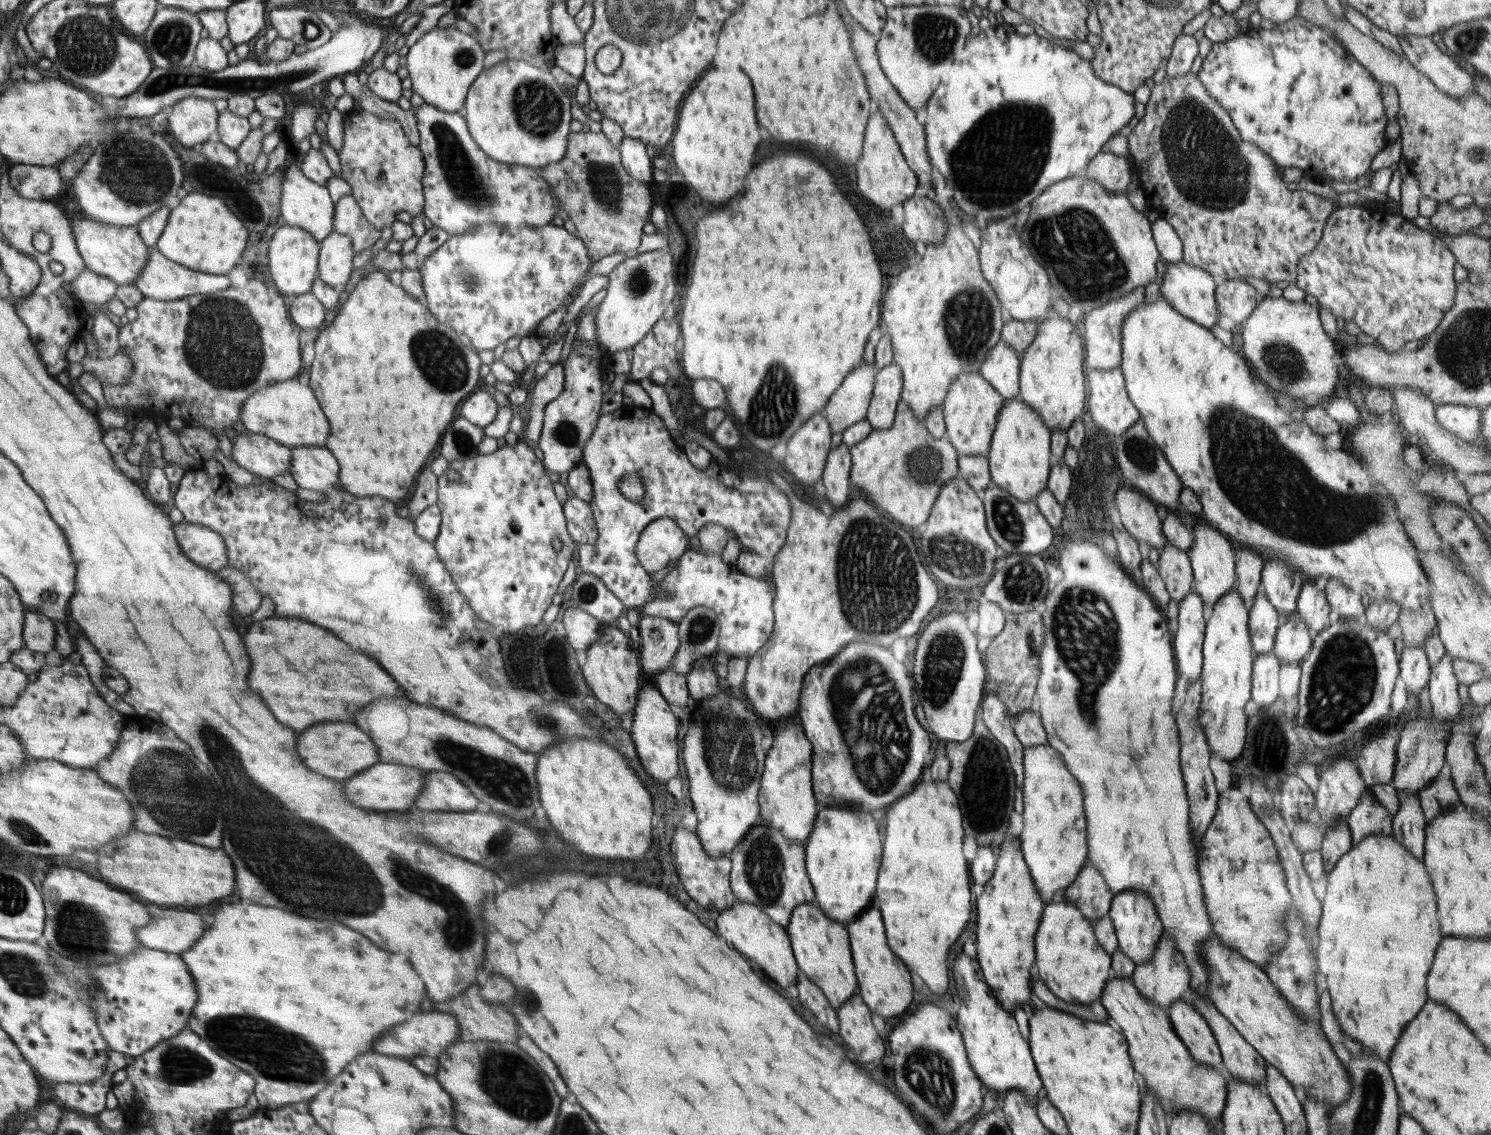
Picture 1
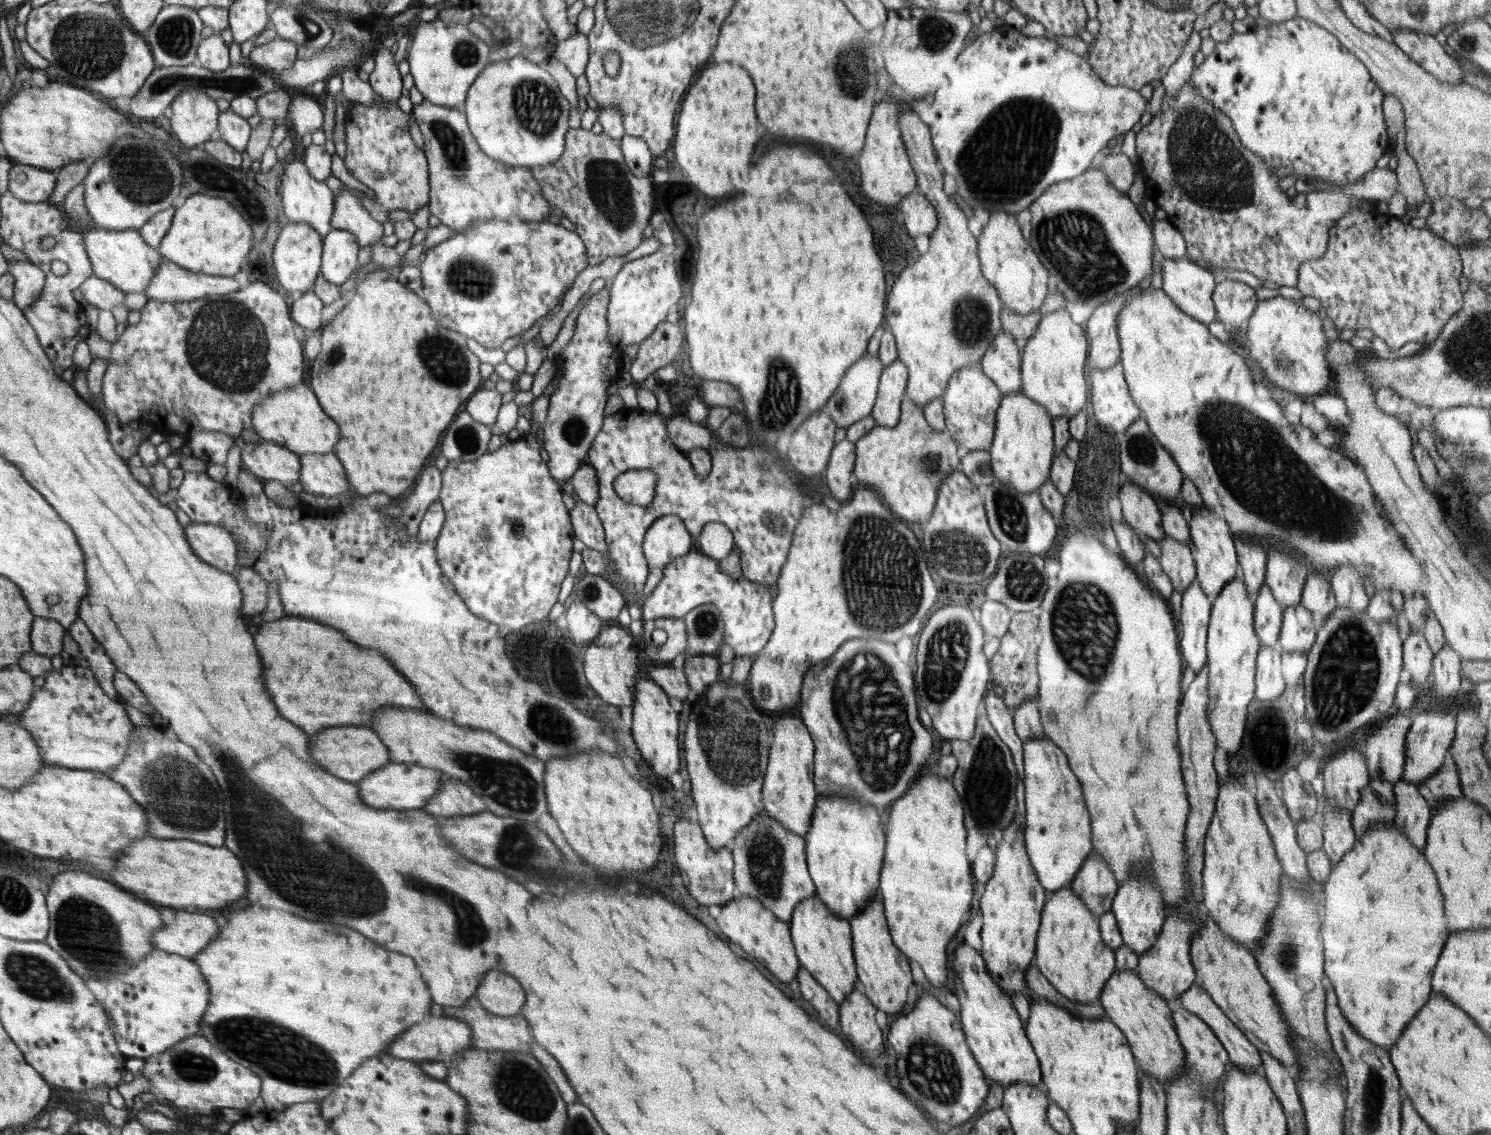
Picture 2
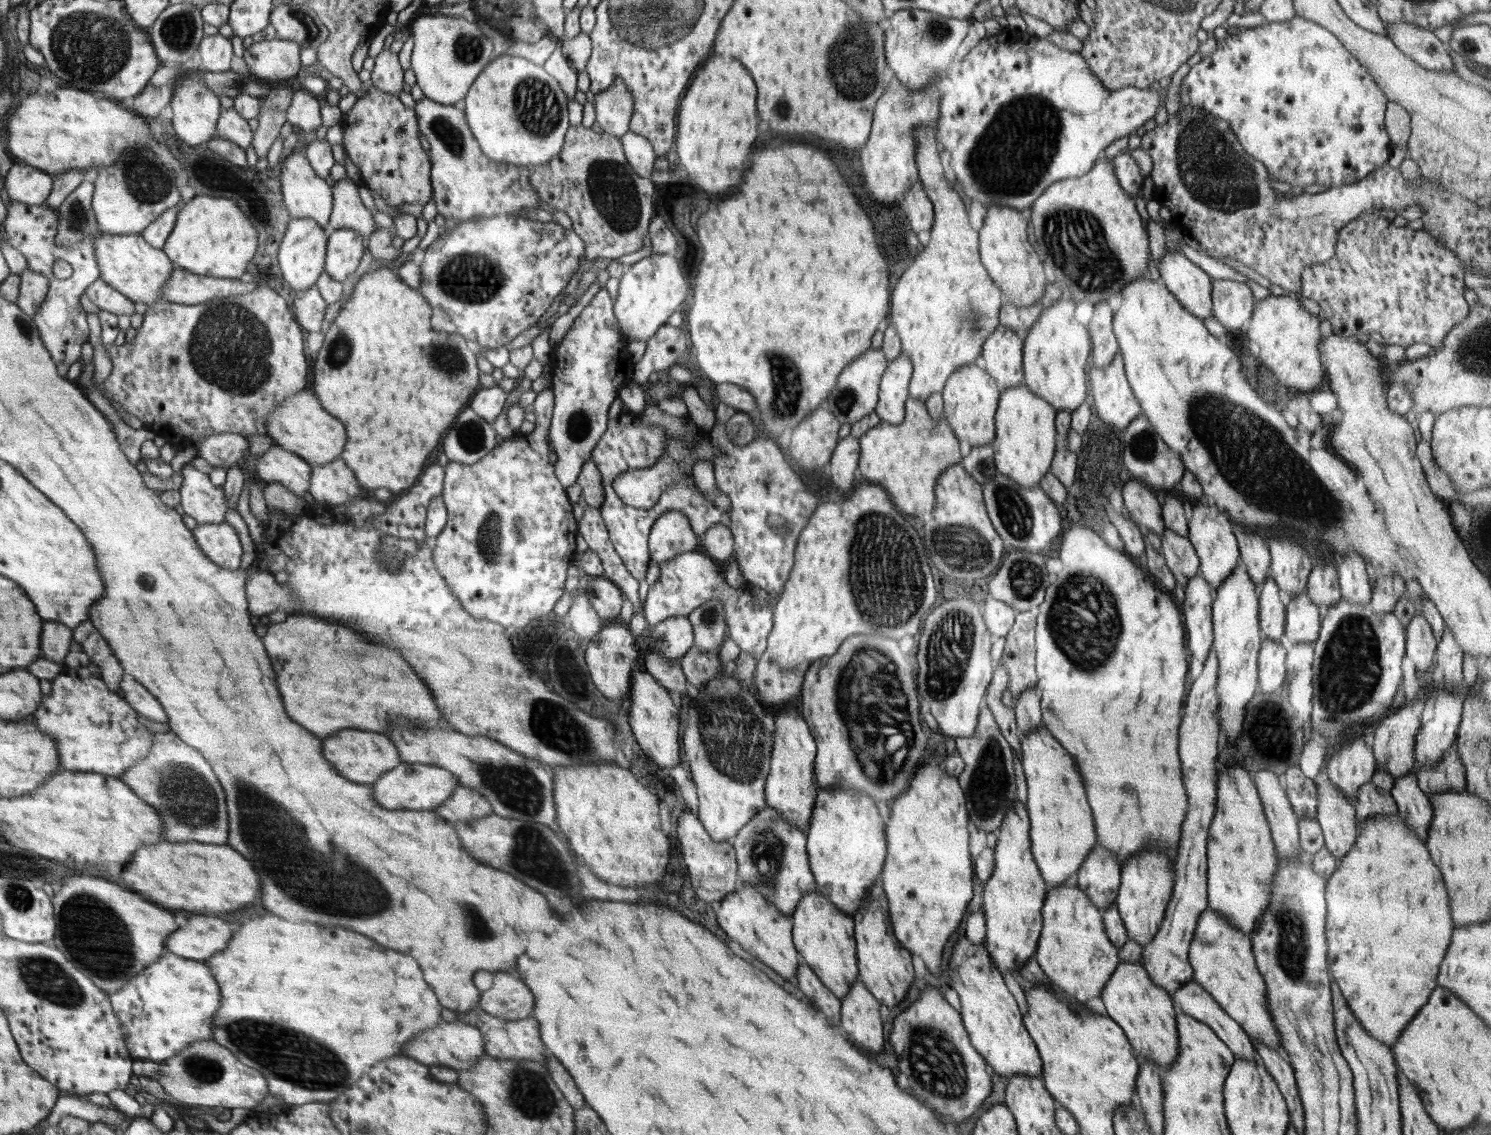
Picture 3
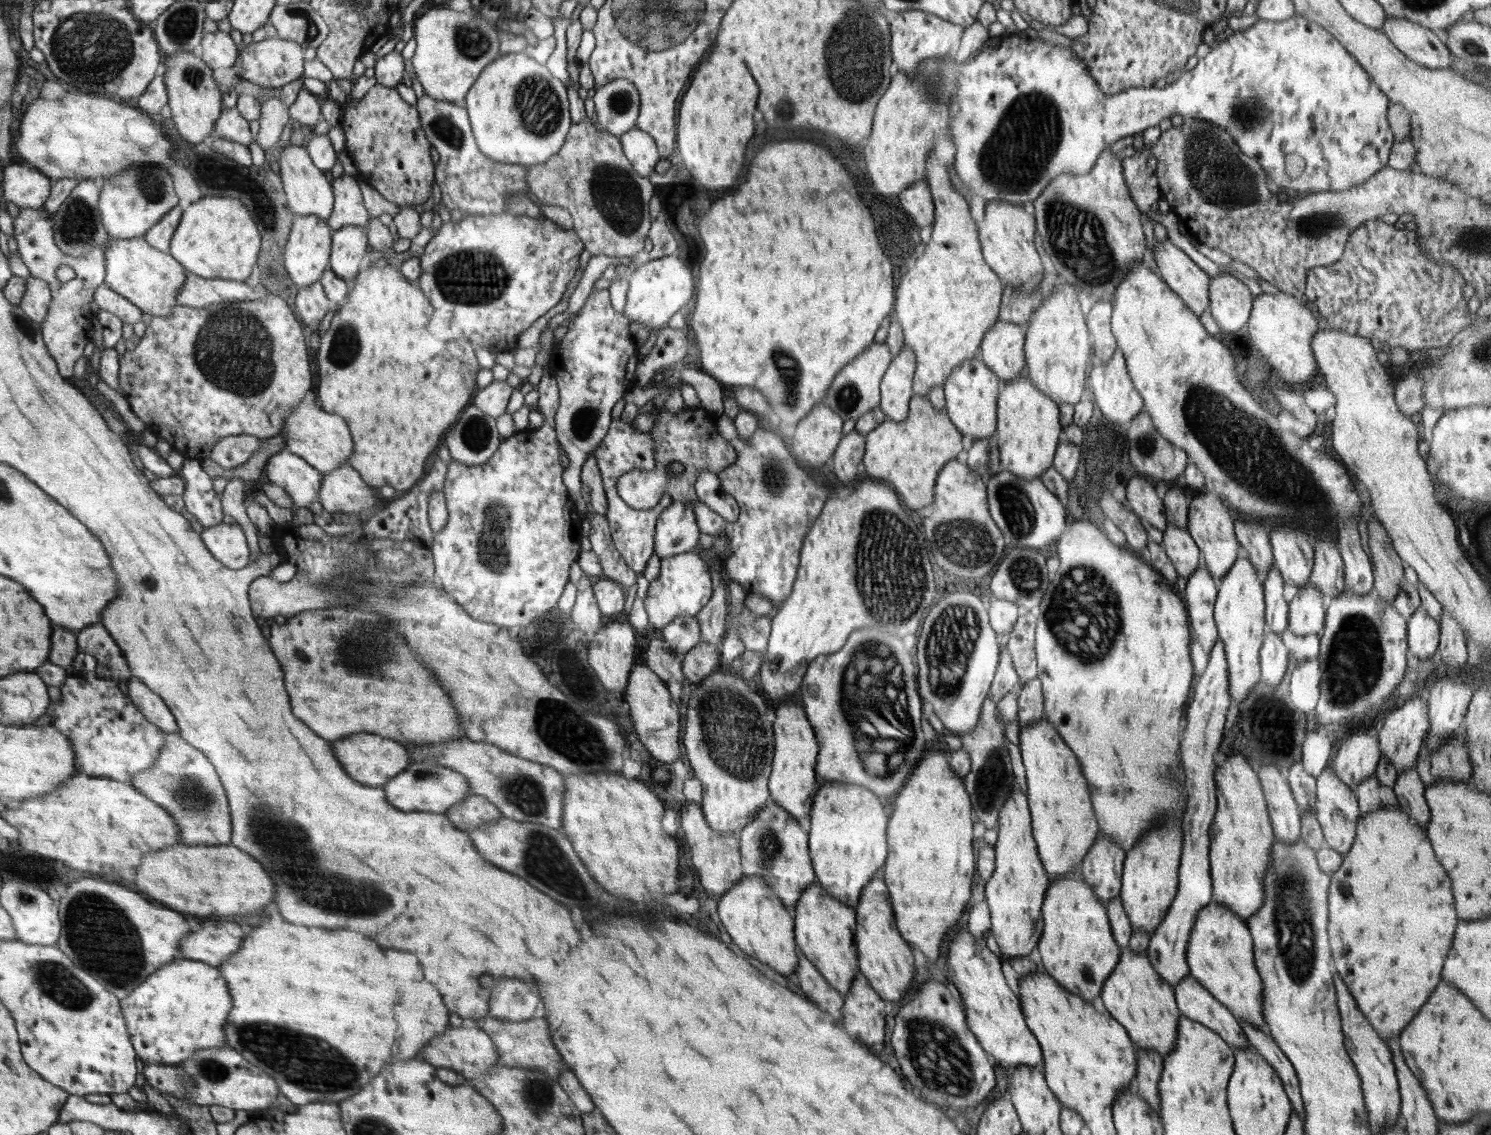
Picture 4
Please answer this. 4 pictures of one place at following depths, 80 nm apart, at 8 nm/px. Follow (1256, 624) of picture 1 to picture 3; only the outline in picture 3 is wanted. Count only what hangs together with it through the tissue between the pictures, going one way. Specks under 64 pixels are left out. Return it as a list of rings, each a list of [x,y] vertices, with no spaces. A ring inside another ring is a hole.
[[[1268,576],[1259,593],[1259,625],[1264,638],[1280,640],[1285,637],[1286,606],[1280,601],[1279,586]]]

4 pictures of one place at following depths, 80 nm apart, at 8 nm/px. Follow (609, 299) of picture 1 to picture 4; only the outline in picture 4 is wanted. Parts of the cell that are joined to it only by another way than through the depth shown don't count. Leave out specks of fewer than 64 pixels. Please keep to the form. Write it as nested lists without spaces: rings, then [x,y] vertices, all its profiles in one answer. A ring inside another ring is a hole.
[[[676,254],[659,260],[640,260],[636,271],[625,276],[629,281],[624,314],[631,322],[650,326],[652,332],[662,328],[673,314],[680,308],[688,306],[694,296],[694,280],[692,270],[676,258]]]

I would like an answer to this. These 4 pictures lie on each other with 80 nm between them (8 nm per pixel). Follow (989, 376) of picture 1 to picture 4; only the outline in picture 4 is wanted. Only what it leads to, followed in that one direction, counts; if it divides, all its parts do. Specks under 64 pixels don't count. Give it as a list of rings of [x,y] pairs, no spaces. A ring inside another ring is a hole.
[[[998,320],[992,328],[986,332],[982,339],[978,356],[984,361],[984,364],[994,372],[1000,380],[1001,386],[1009,380],[1014,380],[1026,374],[1025,361],[1025,335],[1026,330],[1019,324],[1013,322],[1002,322]]]

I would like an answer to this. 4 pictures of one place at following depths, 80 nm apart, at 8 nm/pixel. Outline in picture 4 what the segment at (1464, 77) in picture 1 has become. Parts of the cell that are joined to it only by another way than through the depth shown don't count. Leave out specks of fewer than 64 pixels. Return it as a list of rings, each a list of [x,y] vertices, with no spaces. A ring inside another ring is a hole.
[[[1386,18],[1383,34],[1410,60],[1426,68],[1452,68],[1452,54],[1440,33],[1408,19]]]

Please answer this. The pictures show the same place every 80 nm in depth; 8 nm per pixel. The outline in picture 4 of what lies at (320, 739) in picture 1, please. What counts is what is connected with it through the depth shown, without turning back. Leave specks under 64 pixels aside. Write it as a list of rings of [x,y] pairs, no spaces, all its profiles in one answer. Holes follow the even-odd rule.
[[[358,732],[354,736],[348,736],[348,738],[334,742],[334,754],[338,756],[337,759],[341,761],[345,772],[354,781],[370,786],[370,788],[382,788],[394,776],[405,771],[405,768],[413,761],[409,753],[406,752],[405,746],[397,741],[381,735],[365,734],[364,732]]]

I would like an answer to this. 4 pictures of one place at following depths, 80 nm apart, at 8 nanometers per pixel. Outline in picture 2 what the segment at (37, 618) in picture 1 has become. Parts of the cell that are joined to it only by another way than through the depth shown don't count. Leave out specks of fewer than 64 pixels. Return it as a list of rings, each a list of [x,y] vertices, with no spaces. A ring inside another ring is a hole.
[[[38,618],[34,620],[34,652],[53,657],[62,652],[62,639],[66,629],[54,619]]]

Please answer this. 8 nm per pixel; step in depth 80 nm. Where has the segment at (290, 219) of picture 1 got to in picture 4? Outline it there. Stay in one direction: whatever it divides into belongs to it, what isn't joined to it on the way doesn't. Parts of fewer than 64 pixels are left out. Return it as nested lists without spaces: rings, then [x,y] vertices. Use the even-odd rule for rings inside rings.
[[[291,142],[281,148],[279,156],[280,178],[284,185],[289,209],[295,215],[316,215],[325,221],[332,214],[332,204],[336,202],[336,196],[332,196],[332,187],[328,178],[322,174],[322,169],[313,163],[308,148],[294,146]]]

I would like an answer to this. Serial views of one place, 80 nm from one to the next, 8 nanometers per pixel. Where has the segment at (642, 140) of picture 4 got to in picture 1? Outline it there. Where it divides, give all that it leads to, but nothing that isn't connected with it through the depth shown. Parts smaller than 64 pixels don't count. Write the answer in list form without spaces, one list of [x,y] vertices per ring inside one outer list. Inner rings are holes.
[[[624,137],[621,144],[621,160],[630,176],[638,180],[652,180],[653,163],[646,151],[646,145],[638,139]]]

